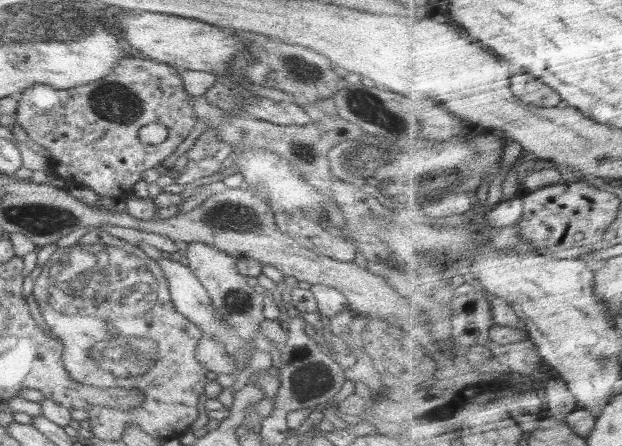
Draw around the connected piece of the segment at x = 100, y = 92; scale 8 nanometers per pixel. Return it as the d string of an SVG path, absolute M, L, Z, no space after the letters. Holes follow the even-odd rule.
M137 56L124 57L111 73L89 84L68 89L56 89L45 84L34 84L26 88L18 95L16 122L35 144L49 152L50 165L55 174L66 181L75 180L99 196L116 198L142 180L141 174L145 170L157 164L168 164L170 154L175 152L199 121L180 73L181 69L170 64ZM152 122L167 126L169 138L165 142L156 145L141 142L139 128Z

